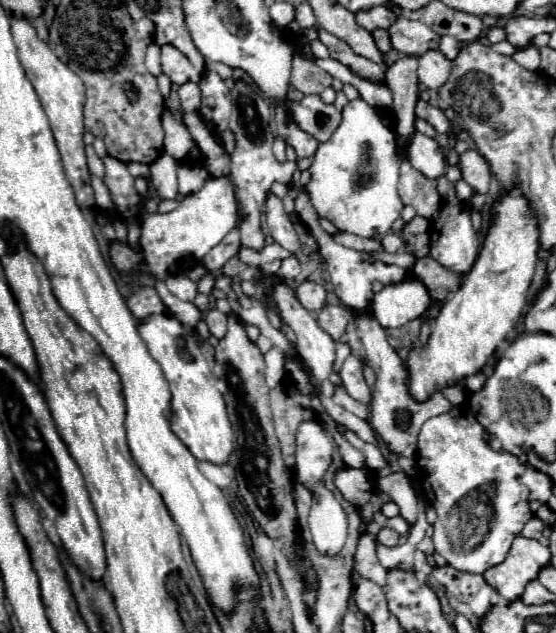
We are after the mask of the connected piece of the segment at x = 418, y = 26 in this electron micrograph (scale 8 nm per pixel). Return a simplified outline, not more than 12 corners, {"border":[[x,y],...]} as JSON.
{"border":[[405,17],[389,27],[391,47],[419,57],[437,49],[439,35]]}

